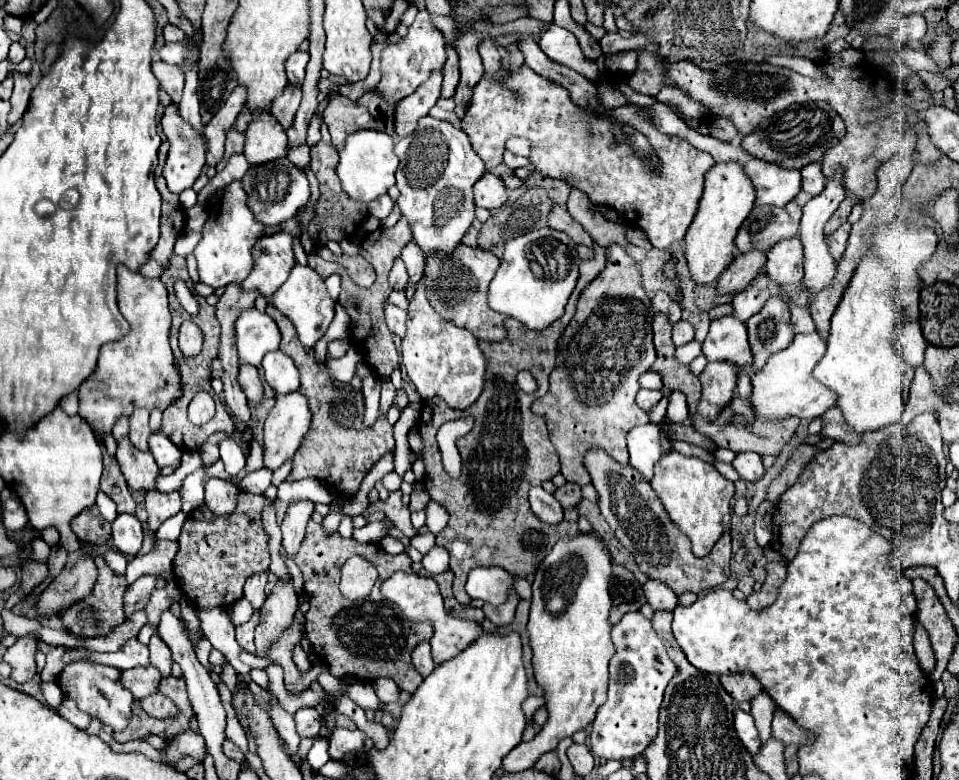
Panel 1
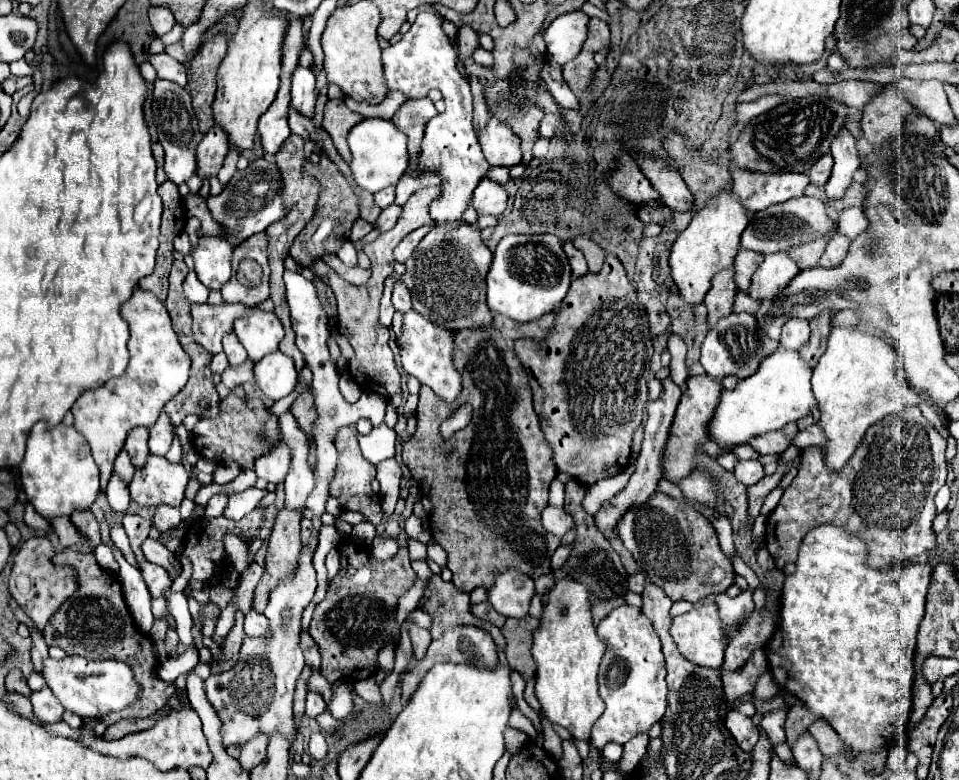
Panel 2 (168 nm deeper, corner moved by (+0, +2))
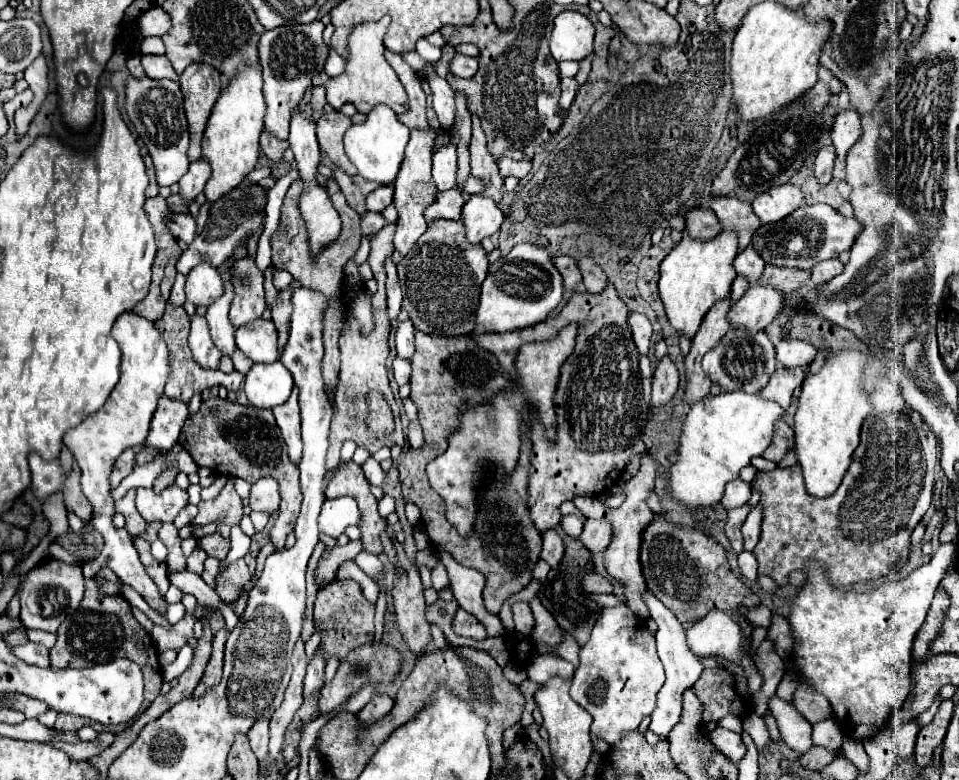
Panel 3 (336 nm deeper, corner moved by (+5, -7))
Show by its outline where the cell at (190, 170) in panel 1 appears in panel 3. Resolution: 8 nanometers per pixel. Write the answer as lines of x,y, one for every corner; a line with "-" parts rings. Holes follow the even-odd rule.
130,78
126,84
126,112
132,120
136,132
142,136
156,168
158,186
176,184
188,170
188,122
182,104
182,92
176,82
152,80
152,78

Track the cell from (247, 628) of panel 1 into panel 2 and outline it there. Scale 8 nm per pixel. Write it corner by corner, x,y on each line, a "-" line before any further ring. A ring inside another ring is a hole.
237,611
237,613
235,613
235,625
233,625
233,629
229,631
229,635
225,637
223,645
221,645
221,649
223,649
223,651
221,651
221,661
215,661
215,657
213,657
211,663
209,663
211,673
227,671
229,667
233,667
233,663
237,663
243,637
245,637
245,631
243,631
243,613

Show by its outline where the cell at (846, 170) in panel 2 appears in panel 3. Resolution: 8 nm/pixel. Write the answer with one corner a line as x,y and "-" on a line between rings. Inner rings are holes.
846,110
836,114
834,126
832,126
832,144
836,148
836,158
844,162
850,148
860,140
862,128
860,128
860,116
854,110

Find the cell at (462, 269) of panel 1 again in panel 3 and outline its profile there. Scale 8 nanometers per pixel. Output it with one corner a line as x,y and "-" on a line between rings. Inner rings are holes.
436,220
398,264
398,278
404,292
402,310
414,328
436,336
472,334
476,328
476,308
480,286
488,272
488,258
480,244
470,244
462,222

